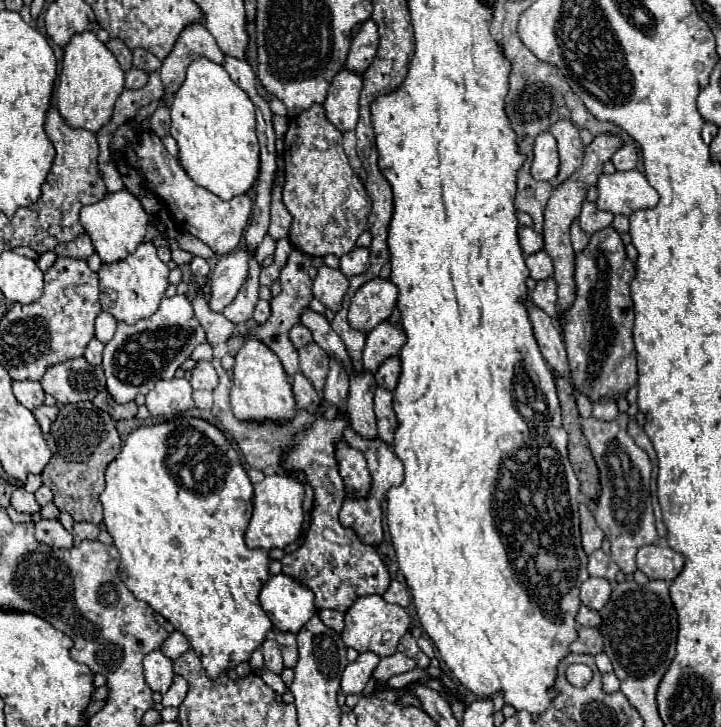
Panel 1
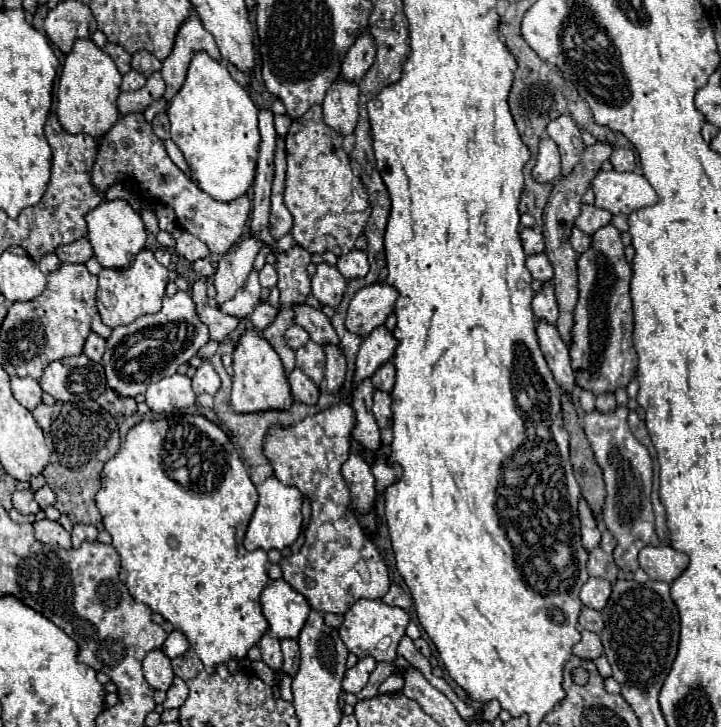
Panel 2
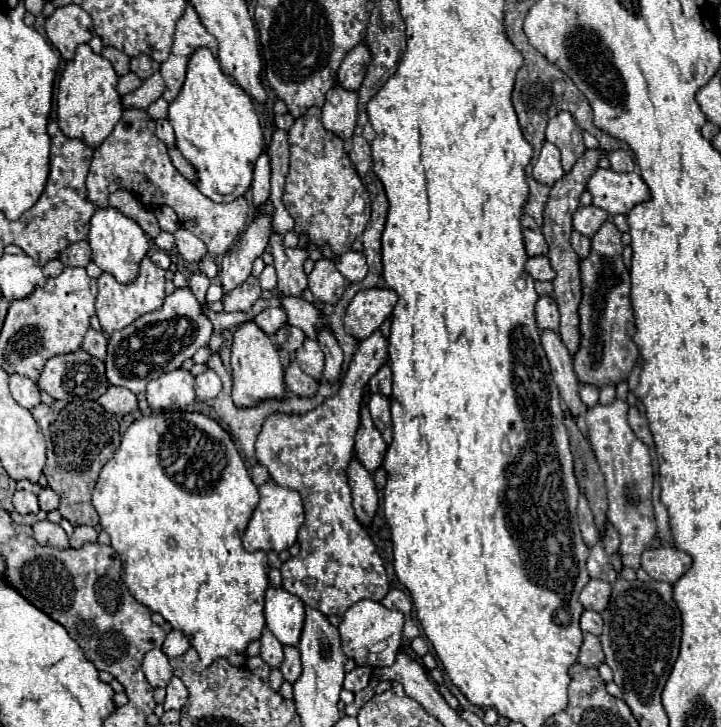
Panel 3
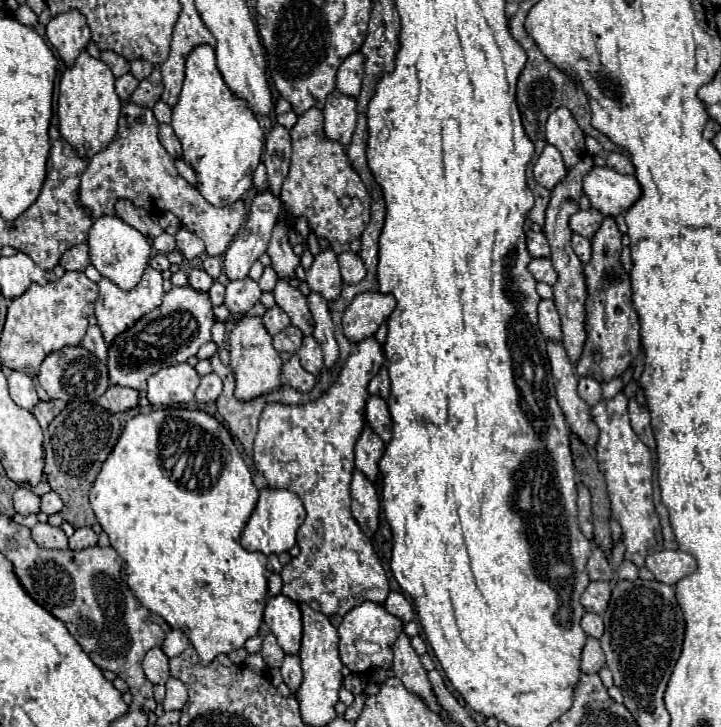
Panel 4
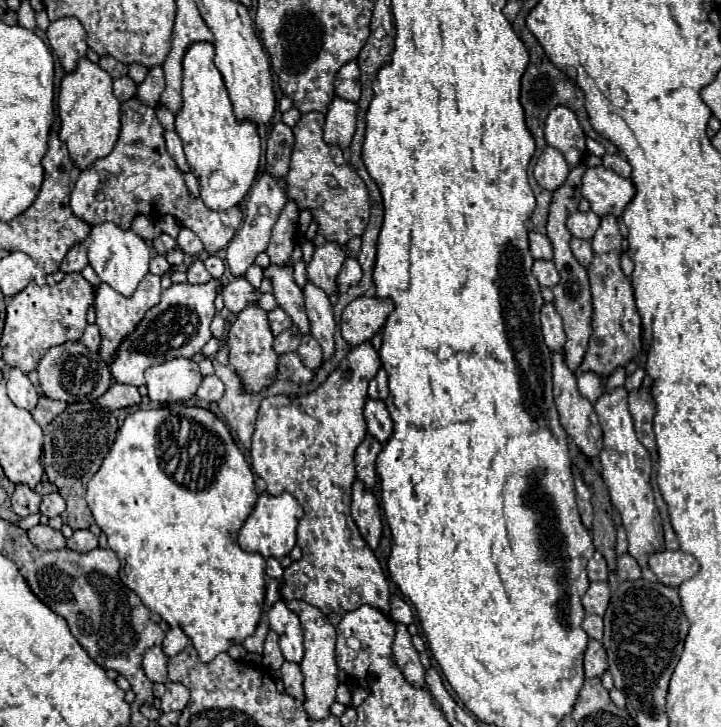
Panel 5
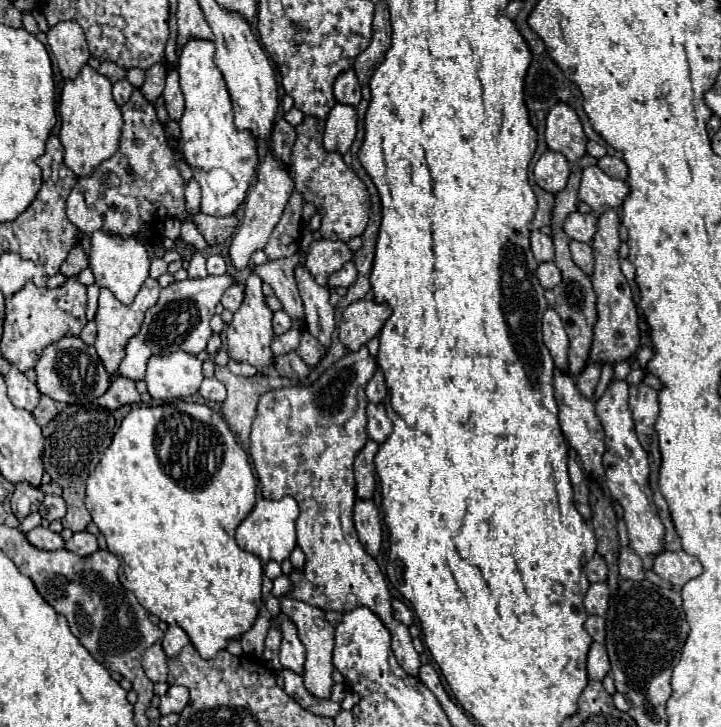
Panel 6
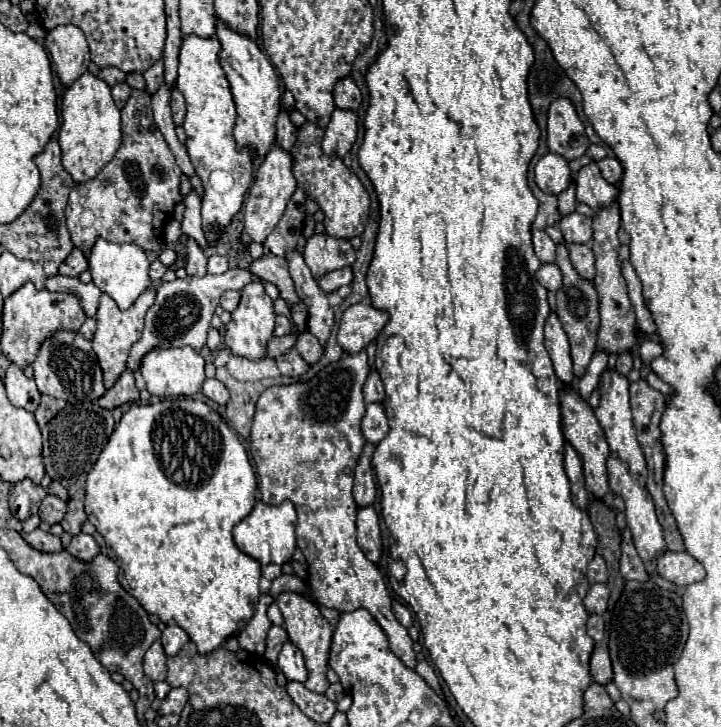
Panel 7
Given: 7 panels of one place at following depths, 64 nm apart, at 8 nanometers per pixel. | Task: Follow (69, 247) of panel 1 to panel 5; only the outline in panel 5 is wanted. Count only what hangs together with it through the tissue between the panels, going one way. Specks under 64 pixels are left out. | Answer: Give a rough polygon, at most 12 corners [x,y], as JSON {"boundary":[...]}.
{"boundary":[[84,244],[70,248],[60,264],[64,274],[82,272],[88,264],[88,248]]}

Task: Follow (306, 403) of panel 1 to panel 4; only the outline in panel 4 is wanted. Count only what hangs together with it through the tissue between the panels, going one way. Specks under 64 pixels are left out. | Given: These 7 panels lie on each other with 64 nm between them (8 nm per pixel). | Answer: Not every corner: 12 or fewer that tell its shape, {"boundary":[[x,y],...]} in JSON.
{"boundary":[[296,354],[282,364],[292,388],[312,390],[316,378],[300,366]]}

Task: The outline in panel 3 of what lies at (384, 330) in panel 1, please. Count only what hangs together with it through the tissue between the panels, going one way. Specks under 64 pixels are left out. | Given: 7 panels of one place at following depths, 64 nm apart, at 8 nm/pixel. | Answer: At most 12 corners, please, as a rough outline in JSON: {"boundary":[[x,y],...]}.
{"boundary":[[378,330],[334,396],[270,414],[256,440],[300,492],[300,554],[282,588],[326,616],[390,590],[346,476],[364,388],[386,362]]}

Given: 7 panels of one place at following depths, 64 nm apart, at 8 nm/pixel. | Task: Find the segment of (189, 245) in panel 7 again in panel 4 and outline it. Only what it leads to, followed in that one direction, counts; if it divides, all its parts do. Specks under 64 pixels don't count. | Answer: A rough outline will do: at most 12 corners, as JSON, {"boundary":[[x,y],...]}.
{"boundary":[[192,268],[188,282],[196,290],[208,290],[212,276],[204,268]]}

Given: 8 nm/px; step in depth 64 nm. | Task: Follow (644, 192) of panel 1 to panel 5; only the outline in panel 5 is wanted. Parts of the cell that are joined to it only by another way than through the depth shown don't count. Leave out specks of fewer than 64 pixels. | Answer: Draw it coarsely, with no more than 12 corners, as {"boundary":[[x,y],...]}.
{"boundary":[[604,166],[582,178],[598,216],[620,216],[634,184]]}

